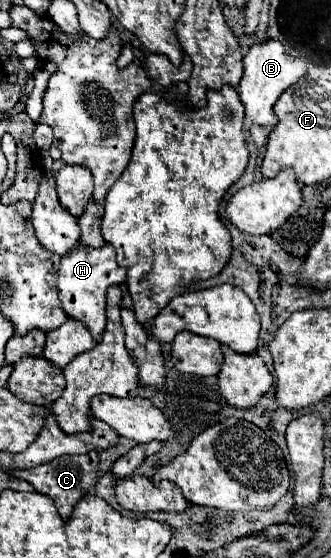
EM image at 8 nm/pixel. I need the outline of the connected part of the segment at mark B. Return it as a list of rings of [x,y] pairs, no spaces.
[[[267,40],[263,44],[253,44],[249,48],[249,52],[245,54],[243,64],[245,64],[245,72],[243,72],[243,78],[239,84],[239,96],[245,106],[247,118],[255,124],[275,126],[277,120],[275,120],[273,104],[291,84],[295,84],[299,78],[303,78],[307,74],[307,64],[301,58],[289,56],[285,46],[279,40]]]

